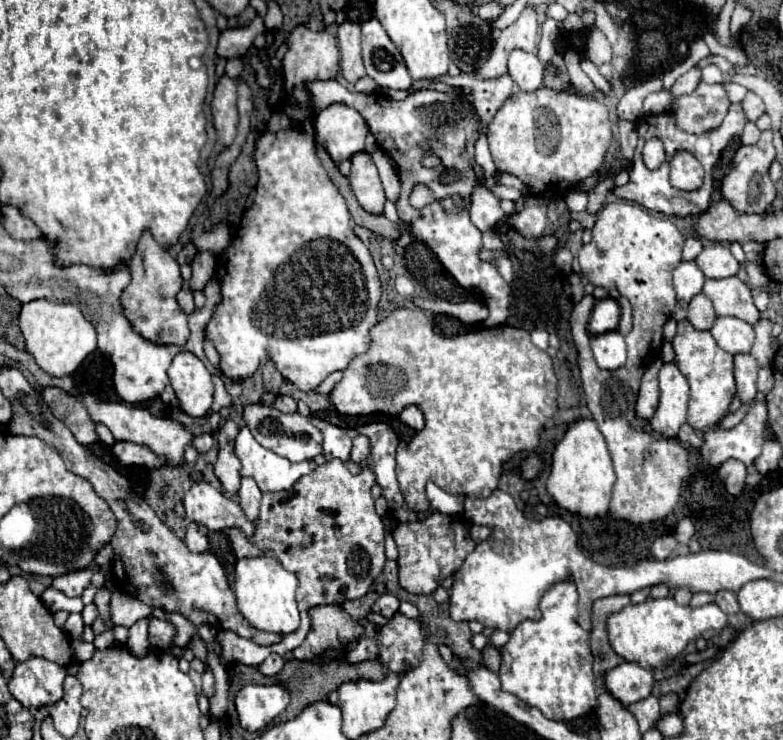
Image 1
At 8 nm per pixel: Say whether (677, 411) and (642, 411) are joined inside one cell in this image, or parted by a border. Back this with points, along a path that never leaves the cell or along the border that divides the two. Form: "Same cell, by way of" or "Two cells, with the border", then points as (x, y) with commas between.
Two cells, with the border (649, 419), (653, 417), (653, 414), (657, 411), (657, 406), (659, 405), (660, 388), (658, 383), (658, 373), (659, 370), (664, 366), (664, 364)

